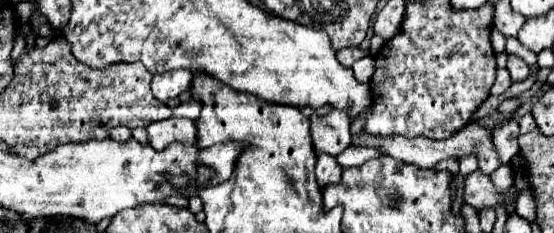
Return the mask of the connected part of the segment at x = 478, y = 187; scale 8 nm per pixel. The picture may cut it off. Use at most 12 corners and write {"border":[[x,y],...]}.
{"border":[[479,170],[463,178],[463,200],[477,210],[507,204],[519,190],[503,196]]}

